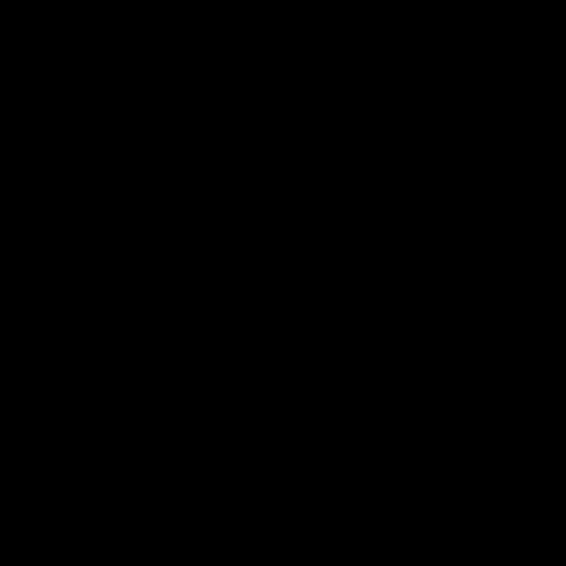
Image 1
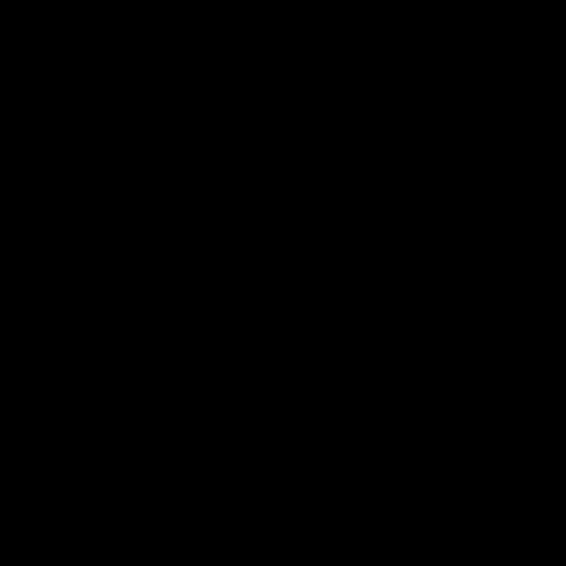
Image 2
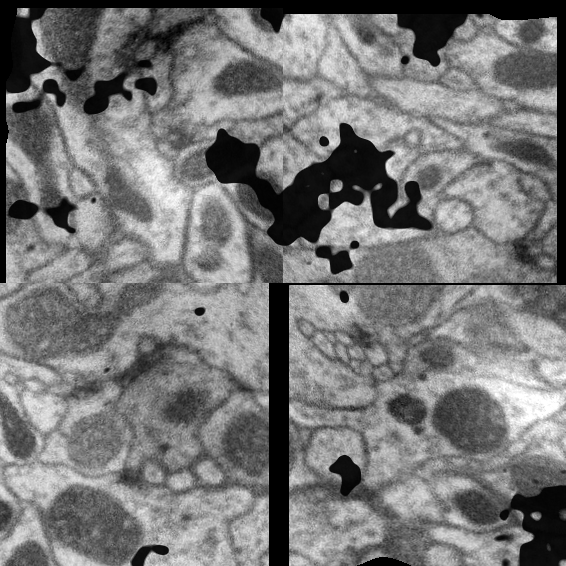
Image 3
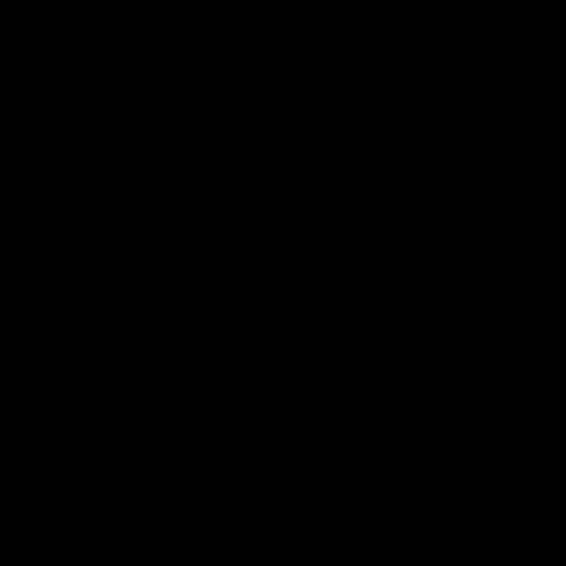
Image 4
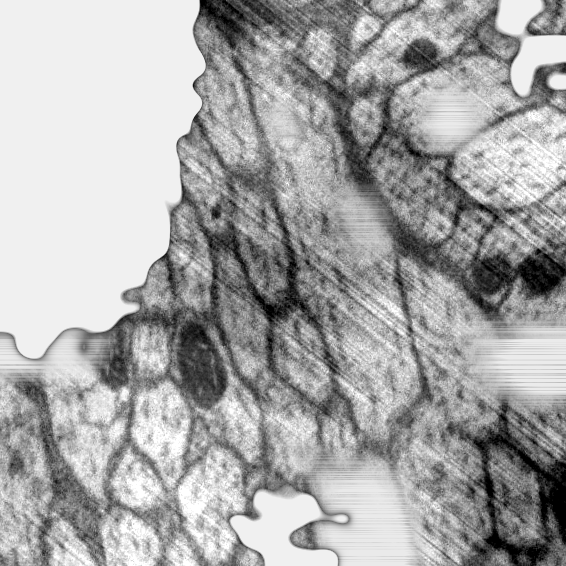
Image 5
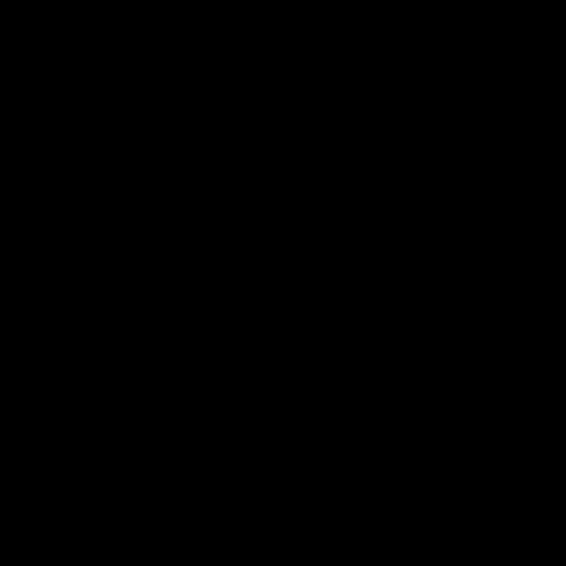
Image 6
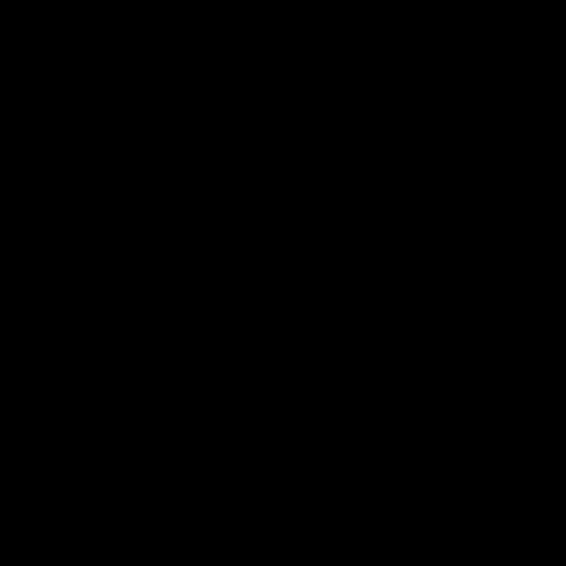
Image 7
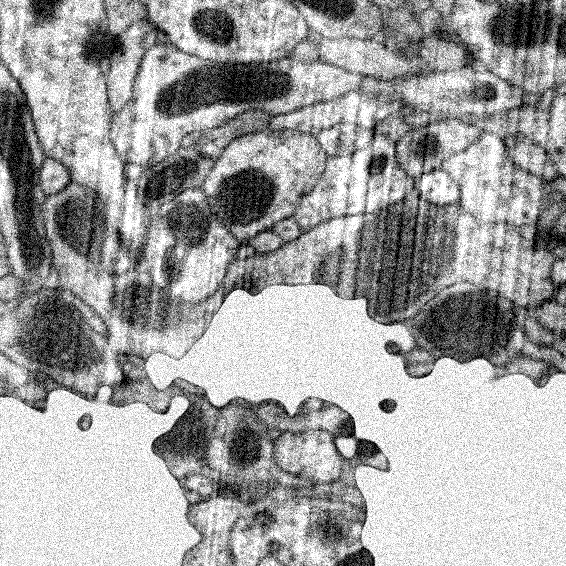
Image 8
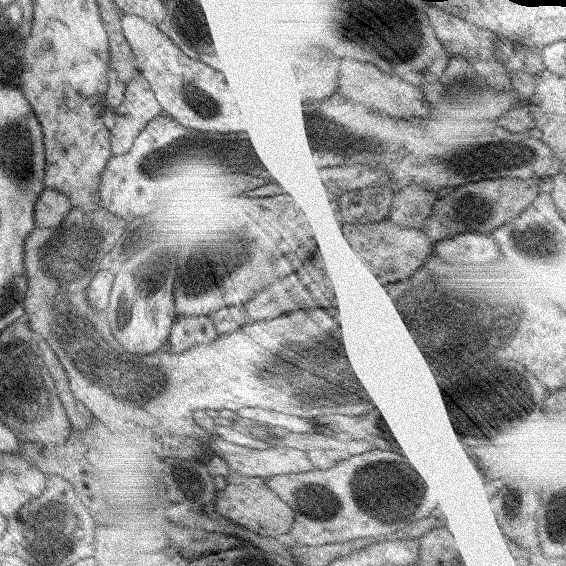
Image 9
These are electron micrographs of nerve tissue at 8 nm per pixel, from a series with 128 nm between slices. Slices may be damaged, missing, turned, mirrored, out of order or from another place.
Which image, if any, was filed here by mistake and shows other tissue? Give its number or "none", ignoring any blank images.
5

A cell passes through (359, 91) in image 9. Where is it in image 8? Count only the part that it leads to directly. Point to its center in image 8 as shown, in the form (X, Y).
(367, 57)

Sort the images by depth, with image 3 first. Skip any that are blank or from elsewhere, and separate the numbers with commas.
3, 8, 9

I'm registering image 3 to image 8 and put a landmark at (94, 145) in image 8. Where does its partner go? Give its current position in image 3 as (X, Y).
(126, 142)

